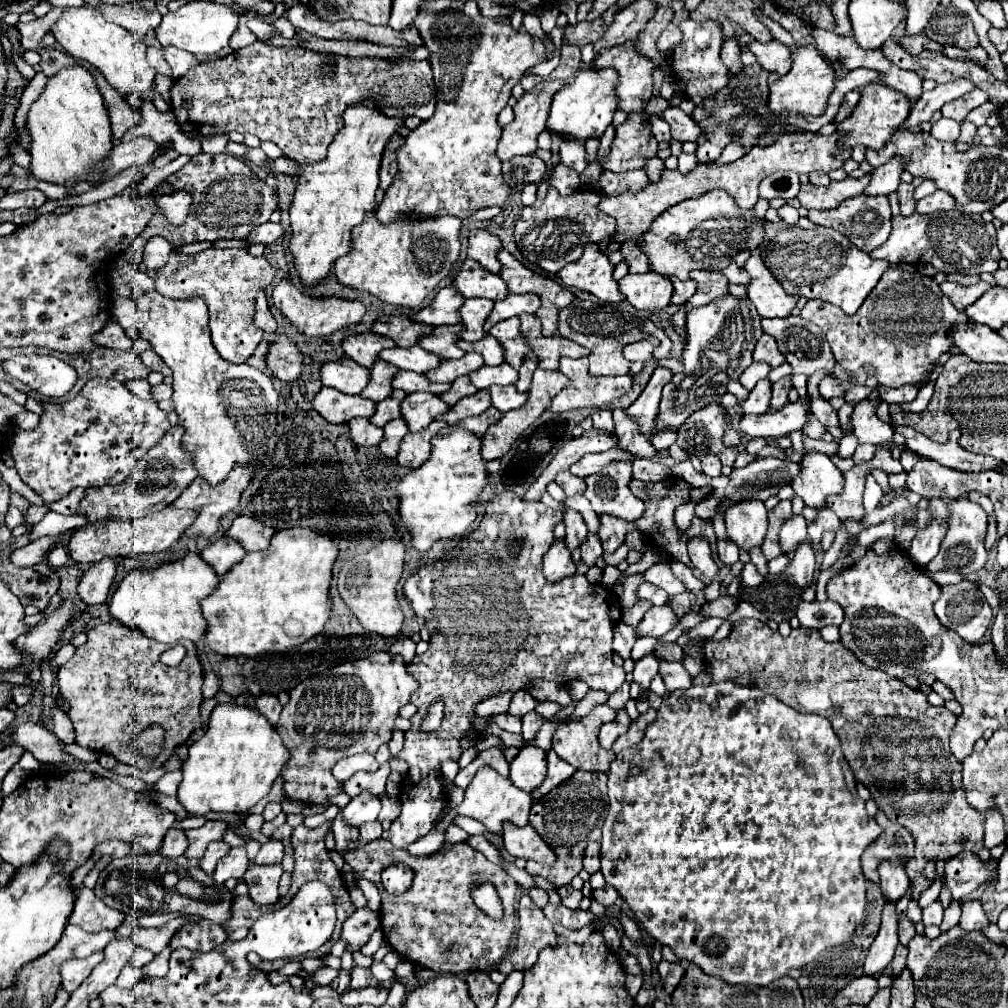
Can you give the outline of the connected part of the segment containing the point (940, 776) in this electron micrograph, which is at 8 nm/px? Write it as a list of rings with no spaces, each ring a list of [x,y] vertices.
[[[741,619],[733,625],[727,639],[713,643],[705,641],[705,659],[709,663],[713,681],[735,681],[739,685],[757,685],[763,691],[779,695],[783,703],[799,713],[817,713],[829,719],[837,733],[845,759],[853,769],[857,781],[861,781],[875,799],[877,807],[895,823],[907,827],[915,837],[911,859],[905,861],[905,871],[911,879],[907,895],[901,899],[919,899],[921,891],[929,889],[929,881],[923,877],[927,859],[951,859],[963,851],[975,851],[983,847],[983,823],[985,815],[977,813],[965,799],[961,783],[961,763],[949,749],[949,731],[955,725],[955,715],[945,707],[935,707],[927,697],[903,685],[899,679],[887,677],[879,669],[863,665],[845,645],[827,643],[815,629],[793,629],[789,637],[781,637],[765,623],[755,619]]]

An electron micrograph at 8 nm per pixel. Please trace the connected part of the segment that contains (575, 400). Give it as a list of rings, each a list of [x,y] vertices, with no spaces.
[[[587,357],[561,359],[559,371],[569,379],[569,383],[553,397],[551,411],[563,413],[581,407],[603,407],[631,389],[631,375],[593,377],[587,373],[587,367]]]

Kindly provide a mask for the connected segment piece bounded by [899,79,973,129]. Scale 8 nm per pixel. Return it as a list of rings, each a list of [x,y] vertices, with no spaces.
[[[957,79],[957,81],[945,83],[945,85],[937,85],[933,91],[923,93],[923,97],[919,97],[919,101],[915,101],[911,105],[911,117],[907,117],[907,121],[899,129],[909,129],[913,125],[921,125],[923,121],[929,121],[931,115],[935,111],[939,111],[947,101],[963,97],[971,89],[973,89],[973,83],[965,81],[965,79]]]

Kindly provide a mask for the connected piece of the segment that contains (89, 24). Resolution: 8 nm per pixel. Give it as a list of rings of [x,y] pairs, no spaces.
[[[91,5],[65,7],[63,15],[51,27],[51,33],[69,55],[97,67],[105,75],[105,79],[111,83],[111,87],[115,87],[123,97],[127,97],[129,93],[143,95],[151,91],[151,83],[157,71],[145,59],[147,47],[139,39],[135,39],[131,31],[123,29],[123,25],[107,21],[103,13],[99,13],[99,9]]]

